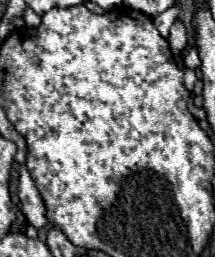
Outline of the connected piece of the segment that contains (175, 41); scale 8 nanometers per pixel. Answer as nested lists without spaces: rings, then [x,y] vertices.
[[[176,20],[172,24],[172,28],[170,28],[170,38],[168,38],[168,44],[170,44],[174,56],[178,56],[184,50],[186,42],[188,42],[186,40],[186,28],[184,28],[184,24],[180,20]]]

